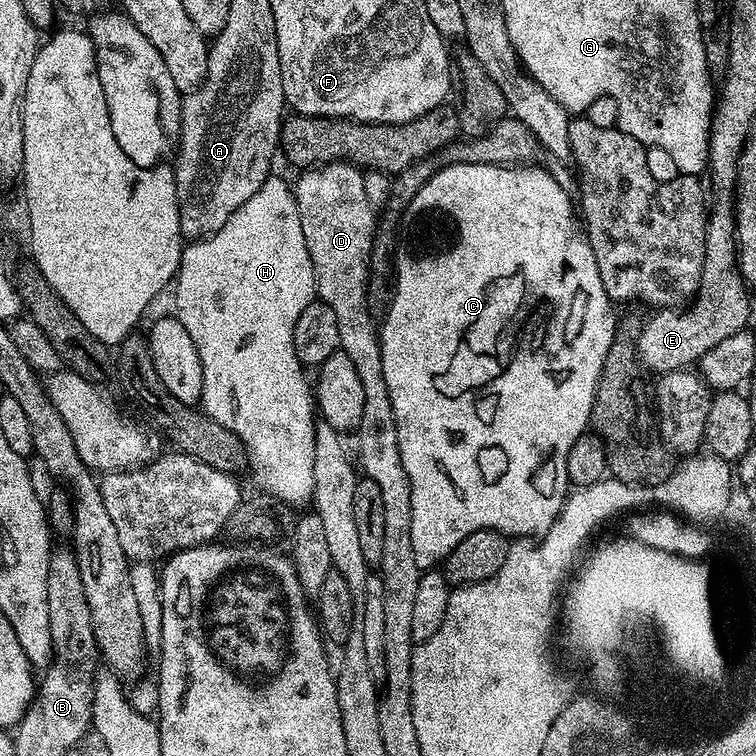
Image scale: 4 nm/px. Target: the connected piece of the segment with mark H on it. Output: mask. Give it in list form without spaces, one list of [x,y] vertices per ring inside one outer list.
[[[277,174],[269,175],[264,184],[256,191],[254,198],[250,198],[212,236],[206,236],[203,240],[189,243],[180,253],[180,270],[176,273],[174,289],[176,288],[176,319],[186,326],[186,334],[190,334],[194,346],[198,346],[198,358],[202,358],[202,401],[203,411],[209,420],[226,426],[244,443],[250,464],[260,468],[256,472],[256,484],[264,492],[285,500],[288,504],[308,504],[314,490],[314,442],[316,441],[317,413],[314,411],[314,400],[310,395],[310,380],[304,377],[305,365],[300,363],[298,354],[294,350],[294,326],[313,300],[317,299],[316,279],[314,278],[314,266],[310,262],[310,254],[306,250],[306,238],[302,238],[302,222],[298,218],[298,206],[296,205],[296,193],[293,185],[288,184]]]

